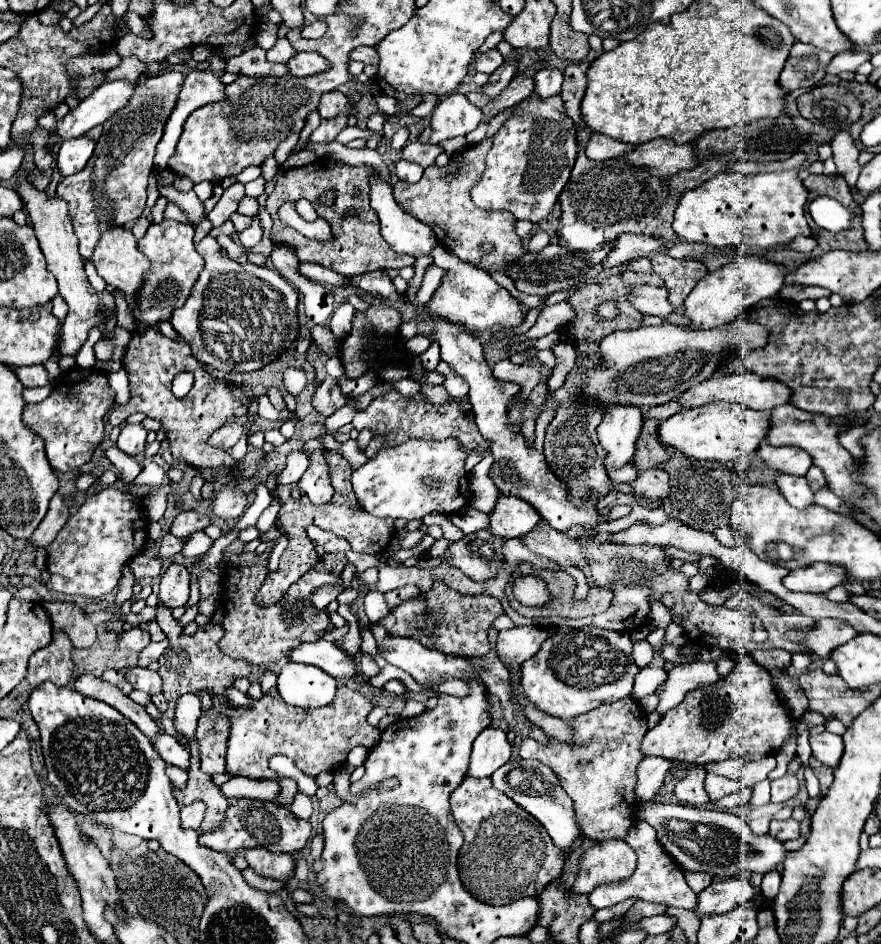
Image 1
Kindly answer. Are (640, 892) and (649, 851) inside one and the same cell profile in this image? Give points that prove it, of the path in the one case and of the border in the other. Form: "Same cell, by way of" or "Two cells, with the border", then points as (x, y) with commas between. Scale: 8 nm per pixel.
Same cell, by way of (640, 871)

